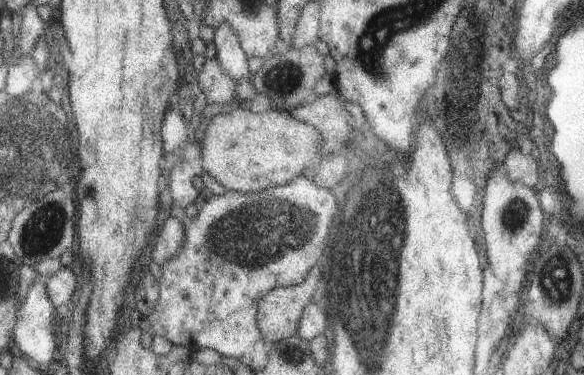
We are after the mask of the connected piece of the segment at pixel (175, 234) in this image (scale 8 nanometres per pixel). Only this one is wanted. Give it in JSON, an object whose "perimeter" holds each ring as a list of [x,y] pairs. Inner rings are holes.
{"perimeter":[[[166,219],[156,235],[156,243],[152,247],[152,261],[156,265],[162,265],[166,259],[170,259],[174,253],[180,251],[184,243],[184,223],[180,219]]]}

